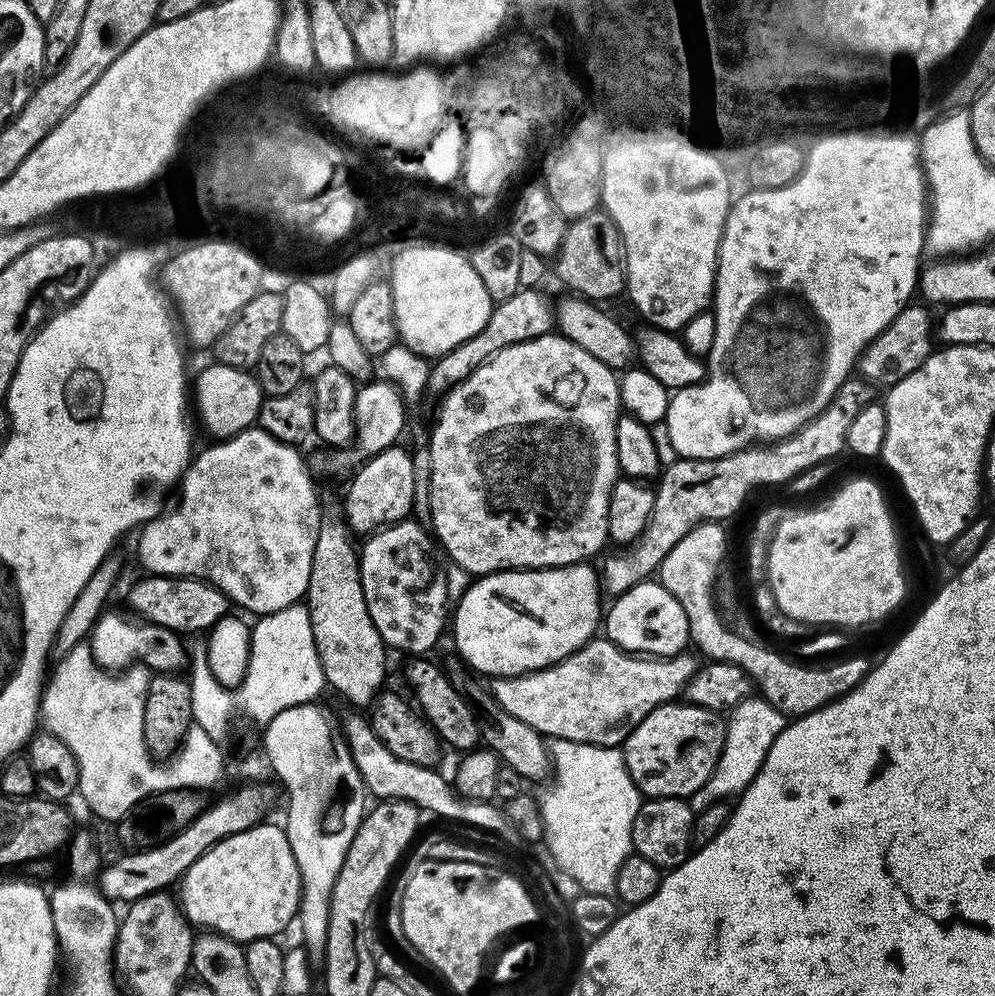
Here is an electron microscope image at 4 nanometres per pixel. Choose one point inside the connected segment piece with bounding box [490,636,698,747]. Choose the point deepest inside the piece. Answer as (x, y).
(596, 696)

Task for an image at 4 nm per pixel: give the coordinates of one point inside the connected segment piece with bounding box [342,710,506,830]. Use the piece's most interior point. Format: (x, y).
(389, 778)

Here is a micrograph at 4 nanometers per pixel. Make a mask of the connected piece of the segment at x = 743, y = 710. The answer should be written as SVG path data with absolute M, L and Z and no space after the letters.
M751 696L729 713L725 723L724 746L710 778L688 798L692 812L698 813L718 800L735 797L760 772L762 762L773 745L774 738L784 729L786 718L771 703L760 696Z

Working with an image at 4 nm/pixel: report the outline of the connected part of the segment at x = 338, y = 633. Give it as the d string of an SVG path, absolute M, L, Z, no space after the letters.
M322 510L319 531L306 595L318 658L329 689L333 688L338 695L345 696L352 706L368 706L385 687L386 645L366 610L358 548L352 545L354 536L343 511Z

